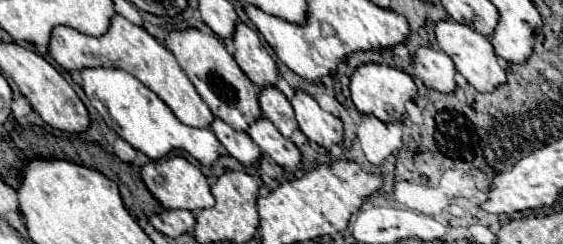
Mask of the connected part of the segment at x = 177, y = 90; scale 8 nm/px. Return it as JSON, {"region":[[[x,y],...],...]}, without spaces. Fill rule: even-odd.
{"region":[[[113,16],[111,26],[107,34],[93,38],[85,36],[73,28],[57,26],[51,32],[51,56],[57,60],[57,64],[67,72],[81,72],[83,68],[121,68],[129,74],[133,74],[137,80],[141,80],[149,90],[153,90],[171,110],[173,114],[187,126],[193,128],[211,128],[211,122],[215,120],[209,106],[201,100],[191,80],[185,76],[181,66],[177,64],[175,56],[159,44],[147,30],[131,24],[123,16]]]}

